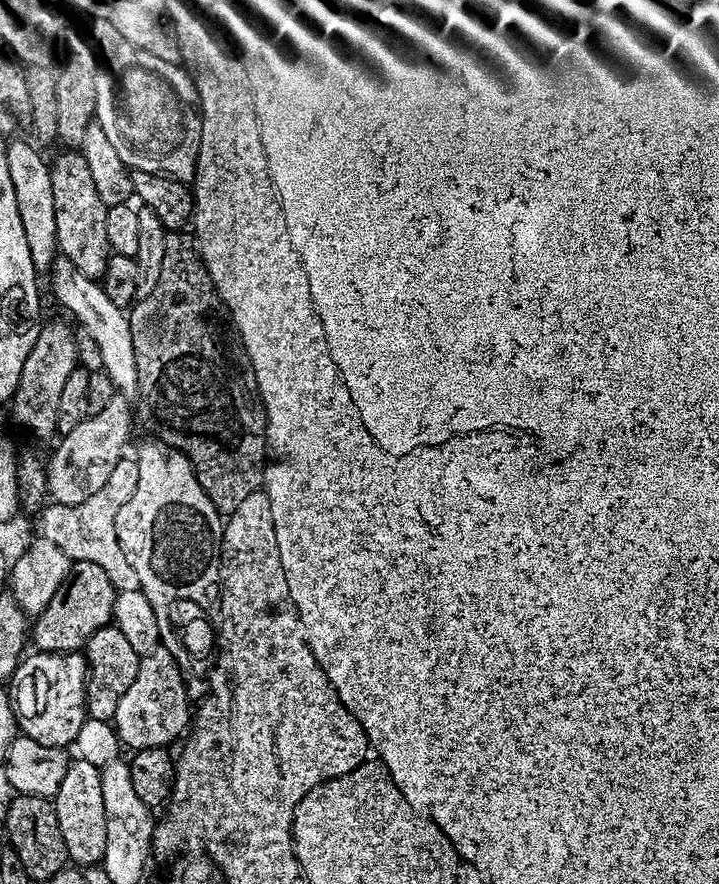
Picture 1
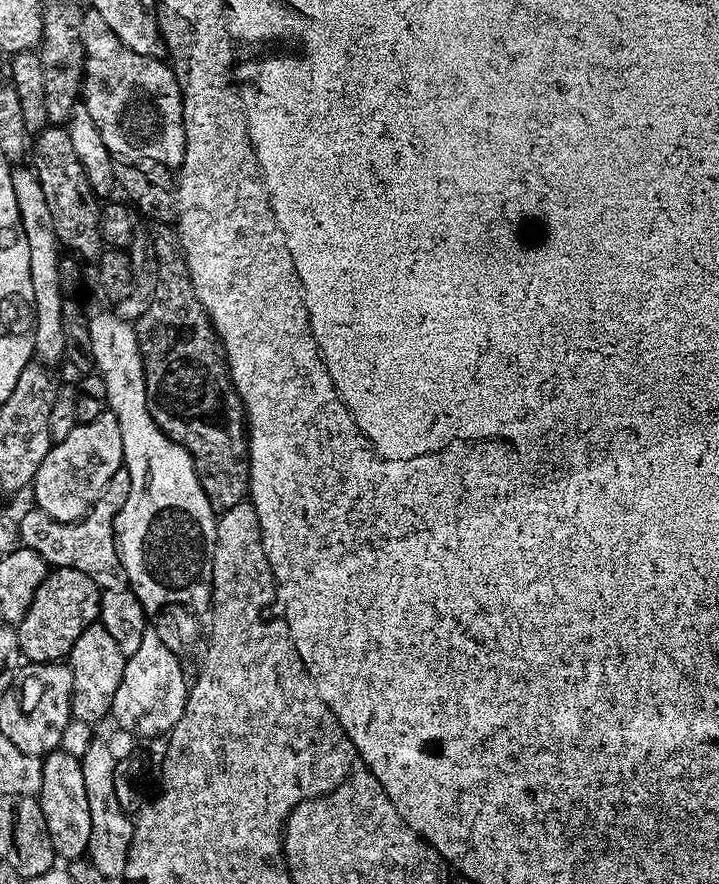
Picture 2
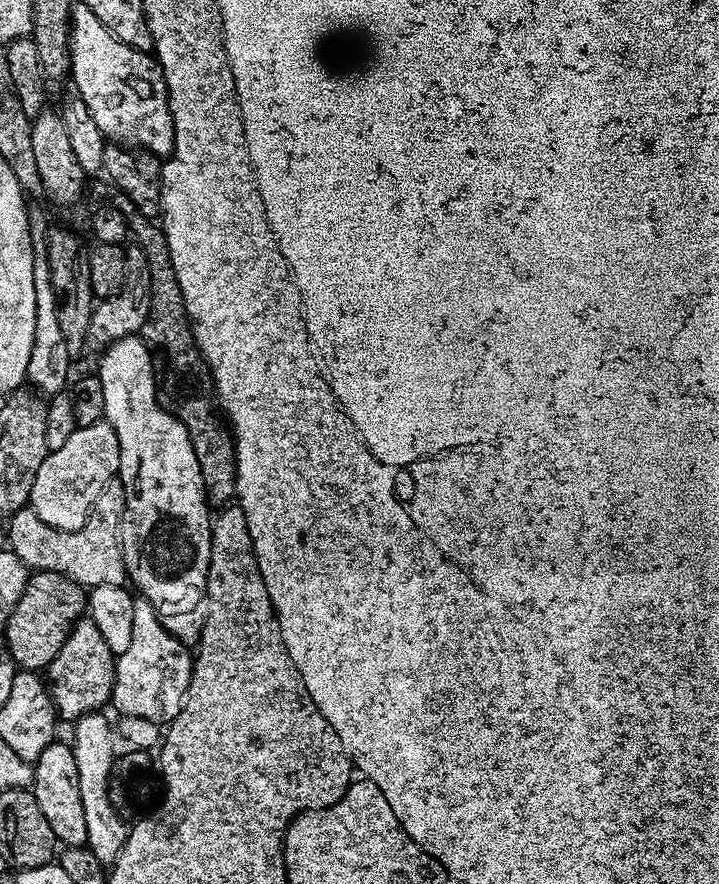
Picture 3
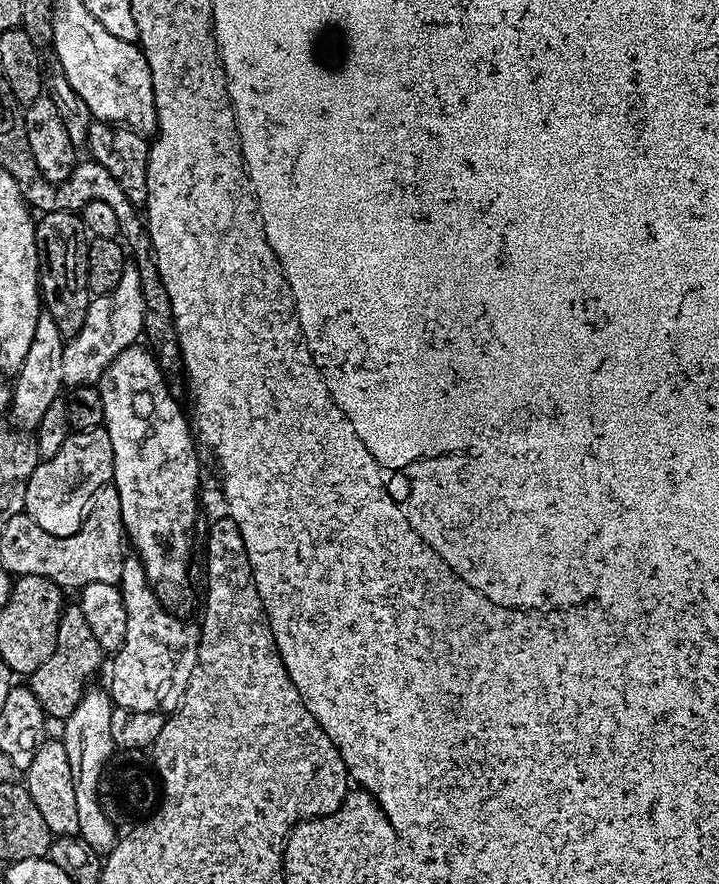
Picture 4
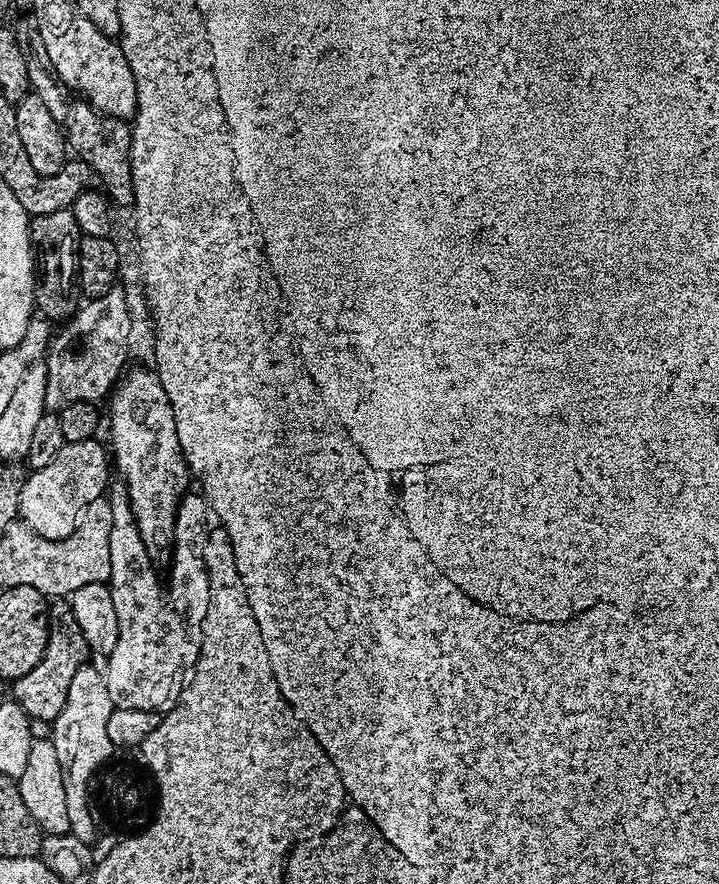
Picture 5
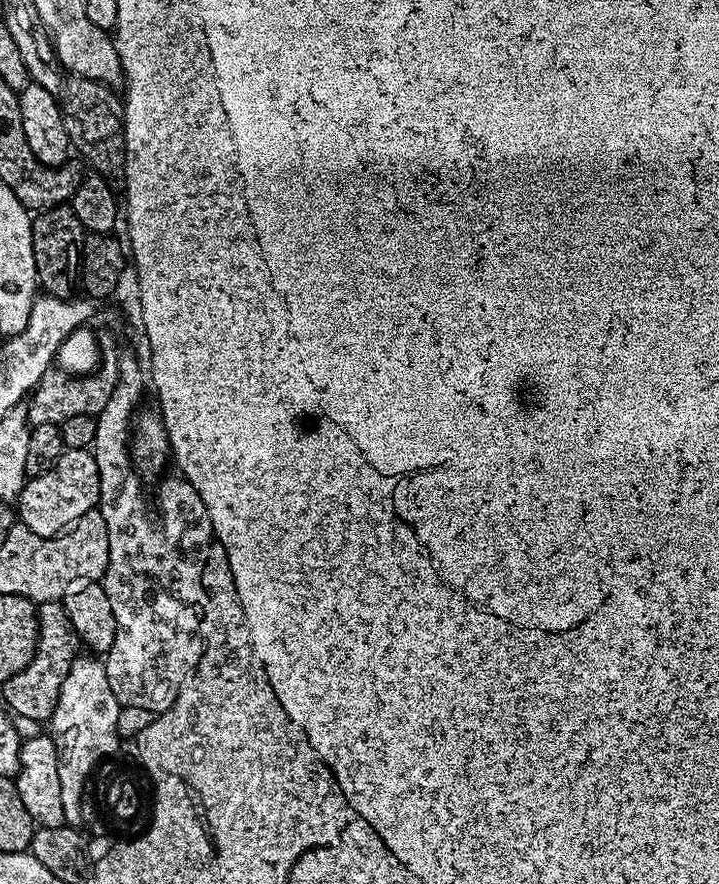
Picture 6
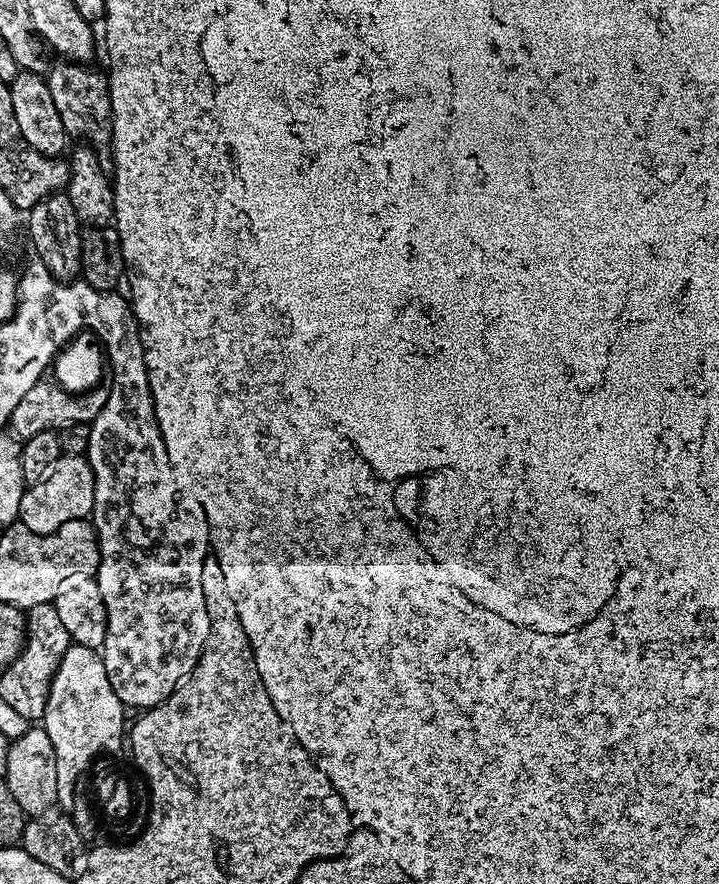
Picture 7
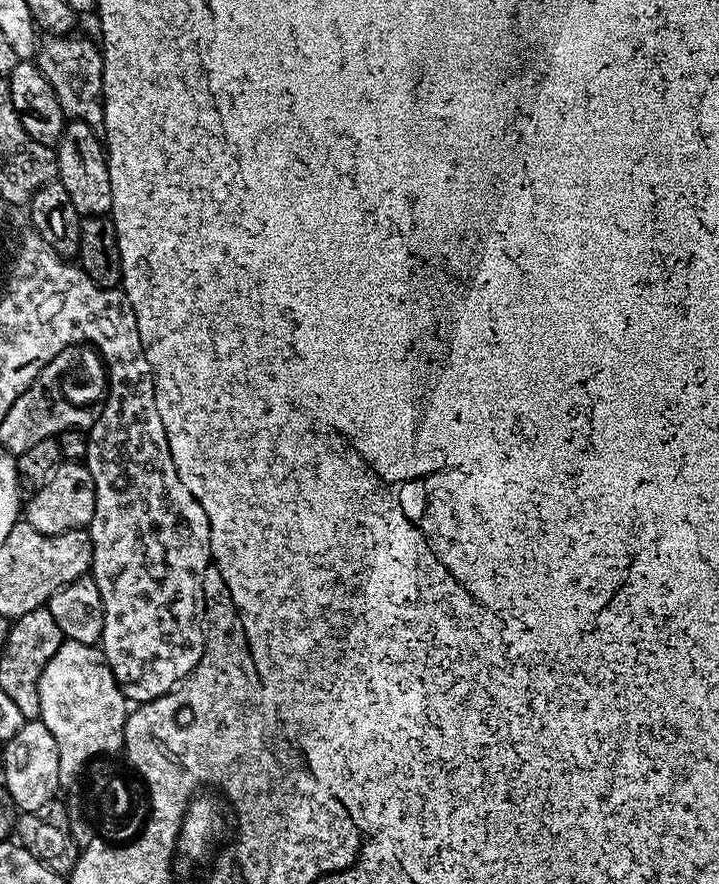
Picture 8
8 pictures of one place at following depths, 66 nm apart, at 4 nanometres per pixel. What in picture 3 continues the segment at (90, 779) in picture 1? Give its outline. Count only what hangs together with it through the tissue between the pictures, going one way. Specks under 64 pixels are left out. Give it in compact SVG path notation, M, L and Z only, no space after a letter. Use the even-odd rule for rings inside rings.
M54 742L50 746L46 746L46 750L42 750L42 754L34 762L30 791L36 796L42 814L46 816L46 821L50 822L50 827L61 845L70 848L83 848L87 845L86 813L82 810L82 789L78 786L78 762L74 762L72 746Z

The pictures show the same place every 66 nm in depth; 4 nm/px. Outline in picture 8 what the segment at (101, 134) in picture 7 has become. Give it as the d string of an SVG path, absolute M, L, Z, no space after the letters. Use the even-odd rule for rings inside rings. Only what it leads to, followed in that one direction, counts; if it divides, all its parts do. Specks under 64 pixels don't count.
M45 35L35 51L34 63L50 86L54 86L65 117L100 126L104 123L104 58L97 45L95 48L90 41L76 35Z

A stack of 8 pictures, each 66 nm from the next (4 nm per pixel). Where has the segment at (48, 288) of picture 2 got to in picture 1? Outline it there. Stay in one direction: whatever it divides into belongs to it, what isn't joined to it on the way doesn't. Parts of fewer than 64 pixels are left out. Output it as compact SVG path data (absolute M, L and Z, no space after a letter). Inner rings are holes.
M20 140L9 143L6 162L10 166L10 182L14 182L14 198L18 198L18 214L22 218L22 230L26 230L26 246L30 246L30 258L37 273L44 274L51 269L58 255L54 222L54 186L50 186L49 161L43 160L35 152L37 149L32 148L27 148Z

